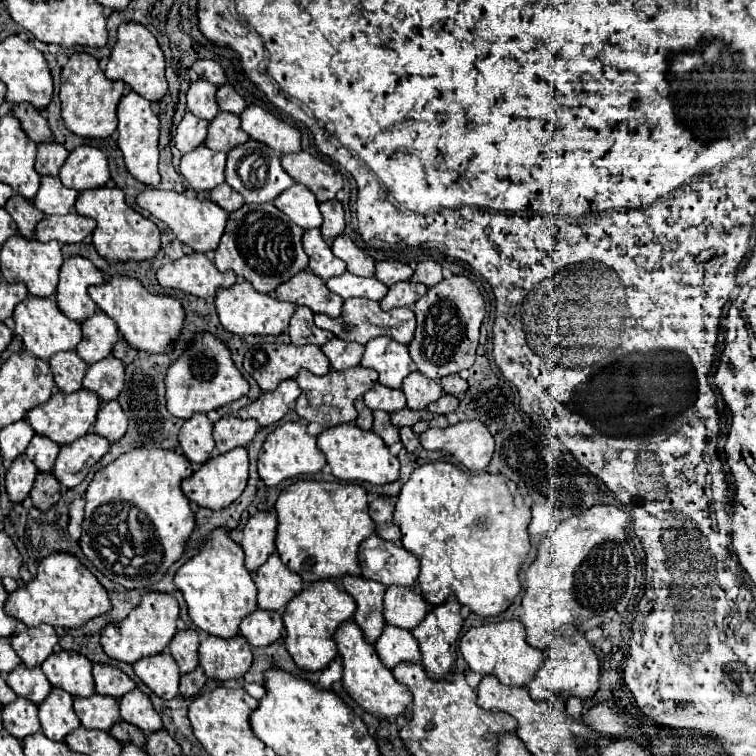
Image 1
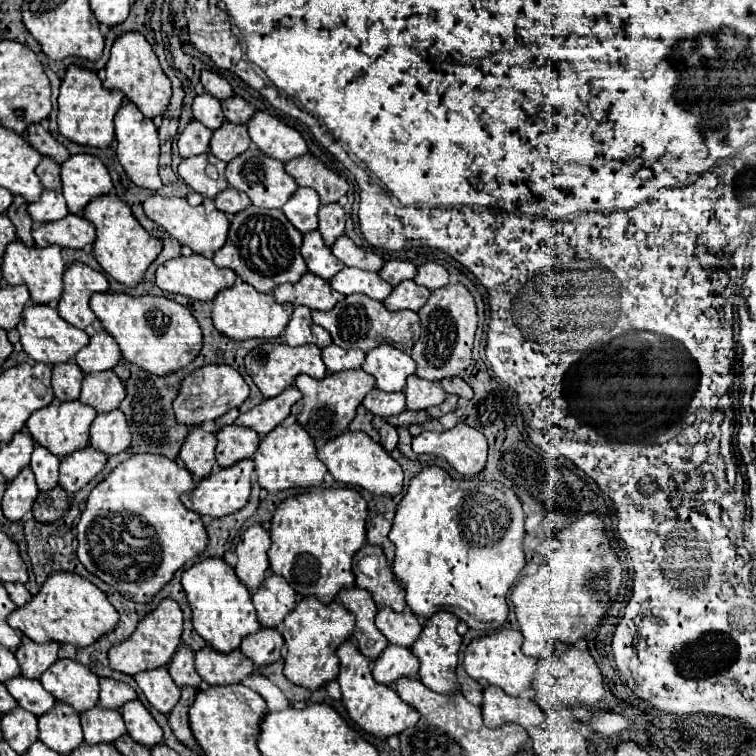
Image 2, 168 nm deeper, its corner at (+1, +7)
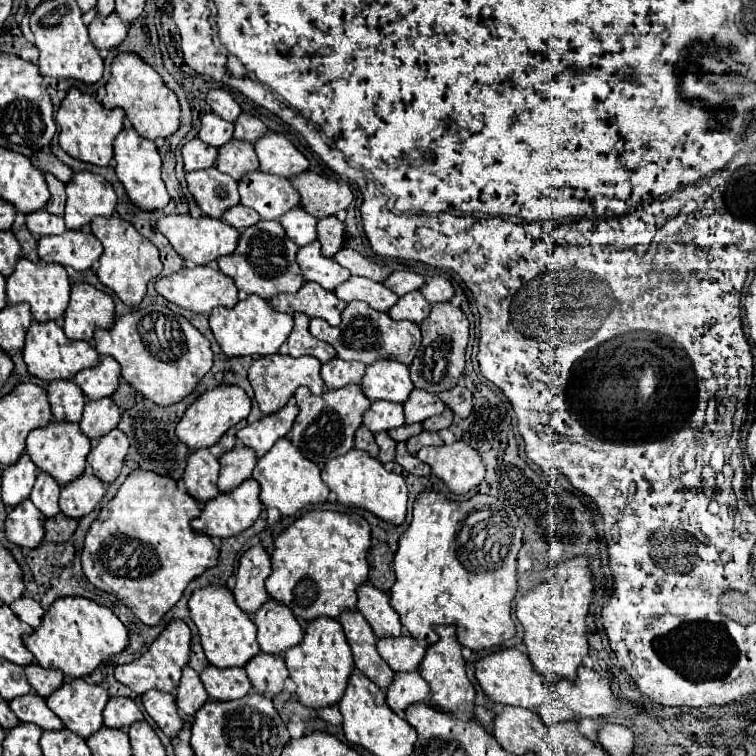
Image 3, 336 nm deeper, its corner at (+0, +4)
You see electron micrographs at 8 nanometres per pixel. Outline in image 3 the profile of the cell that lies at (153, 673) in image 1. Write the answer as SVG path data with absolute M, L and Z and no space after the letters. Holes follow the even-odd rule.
M149 689L147 693L143 693L143 707L167 737L175 737L179 733L183 721L177 713L177 703L171 693Z

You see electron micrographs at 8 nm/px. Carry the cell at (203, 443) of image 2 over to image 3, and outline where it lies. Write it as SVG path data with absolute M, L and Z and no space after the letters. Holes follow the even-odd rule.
M207 447L197 449L187 457L183 483L195 499L199 499L199 501L213 499L219 493L217 473L219 473L217 457Z

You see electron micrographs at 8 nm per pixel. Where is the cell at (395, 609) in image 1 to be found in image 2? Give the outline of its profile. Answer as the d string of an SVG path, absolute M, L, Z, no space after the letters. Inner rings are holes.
M380 608L376 614L376 626L380 628L380 632L386 636L390 644L404 648L410 648L422 632L418 618L410 610L396 614L388 608Z

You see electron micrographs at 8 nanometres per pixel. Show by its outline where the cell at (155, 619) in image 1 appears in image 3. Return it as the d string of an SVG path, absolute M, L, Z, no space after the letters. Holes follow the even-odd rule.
M173 619L163 633L151 643L149 651L145 651L139 659L125 663L125 665L115 665L115 679L133 689L135 693L143 695L149 689L159 689L159 691L173 691L179 683L181 669L187 665L189 659L189 643L191 643L191 633L185 621Z

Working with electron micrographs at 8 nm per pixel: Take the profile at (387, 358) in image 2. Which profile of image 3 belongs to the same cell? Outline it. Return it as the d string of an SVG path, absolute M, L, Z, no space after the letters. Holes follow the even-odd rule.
M379 359L367 367L361 379L361 389L369 401L385 399L405 403L413 391L413 381L409 377L407 365L397 363L395 359Z

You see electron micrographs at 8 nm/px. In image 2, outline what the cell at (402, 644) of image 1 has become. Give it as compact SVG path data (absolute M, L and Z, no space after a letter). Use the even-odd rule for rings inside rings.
M388 644L372 666L374 680L384 686L394 686L400 678L414 678L418 674L418 658L410 648Z

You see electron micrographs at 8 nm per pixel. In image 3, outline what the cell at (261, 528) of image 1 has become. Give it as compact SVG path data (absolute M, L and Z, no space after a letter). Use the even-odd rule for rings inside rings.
M255 545L241 555L239 567L235 573L237 585L233 589L233 595L235 595L237 605L243 611L253 613L269 599L265 583L263 583L269 571L271 571L271 559L269 559L269 553L261 545Z

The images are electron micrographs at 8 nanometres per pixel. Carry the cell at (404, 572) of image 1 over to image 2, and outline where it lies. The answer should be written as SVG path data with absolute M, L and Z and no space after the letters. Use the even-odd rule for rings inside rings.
M380 552L378 558L378 576L368 578L364 574L356 574L356 586L370 592L372 600L376 602L378 608L392 608L394 612L404 612L406 602L404 602L404 590L400 584L396 584L392 576L392 568L386 562L386 556Z

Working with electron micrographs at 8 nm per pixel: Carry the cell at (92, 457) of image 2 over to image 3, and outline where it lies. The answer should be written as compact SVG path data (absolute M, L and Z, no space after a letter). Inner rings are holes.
M83 471L75 481L61 487L59 507L67 517L79 519L93 511L105 495L105 483L91 471Z

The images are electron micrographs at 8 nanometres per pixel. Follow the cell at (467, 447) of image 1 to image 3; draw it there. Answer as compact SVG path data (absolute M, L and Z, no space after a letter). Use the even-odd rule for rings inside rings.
M465 441L441 447L421 447L417 457L429 463L433 473L441 477L453 493L467 493L485 477L485 465L479 453Z

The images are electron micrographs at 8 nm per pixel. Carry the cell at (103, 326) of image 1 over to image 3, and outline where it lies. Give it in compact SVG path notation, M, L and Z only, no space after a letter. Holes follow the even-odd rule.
M101 357L95 367L83 369L75 375L75 383L89 399L101 399L113 395L119 385L121 367L113 357Z

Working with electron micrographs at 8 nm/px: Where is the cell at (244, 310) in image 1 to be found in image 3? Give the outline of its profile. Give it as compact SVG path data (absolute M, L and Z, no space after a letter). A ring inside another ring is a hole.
M249 295L247 299L241 299L233 309L227 309L227 307L213 309L209 317L209 325L223 353L229 357L271 355L271 353L277 353L279 347L287 341L293 329L293 315L275 311L259 295Z

